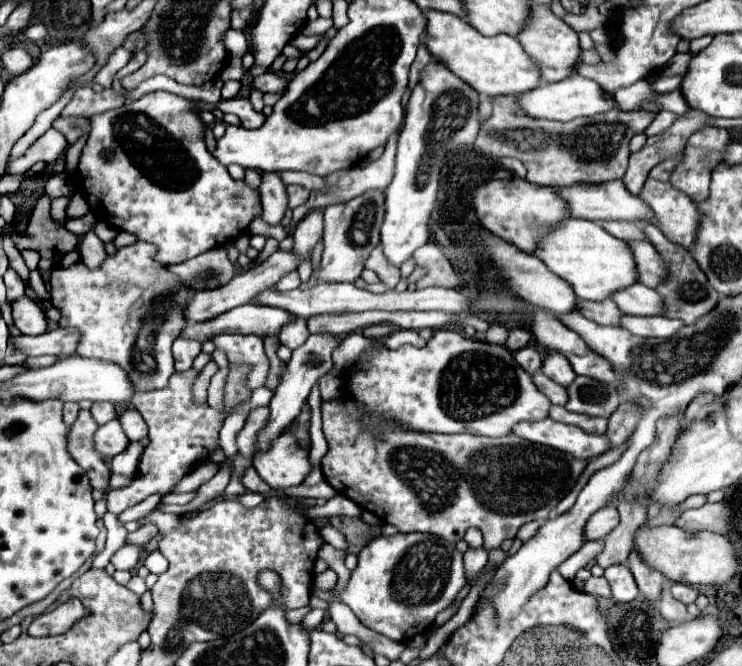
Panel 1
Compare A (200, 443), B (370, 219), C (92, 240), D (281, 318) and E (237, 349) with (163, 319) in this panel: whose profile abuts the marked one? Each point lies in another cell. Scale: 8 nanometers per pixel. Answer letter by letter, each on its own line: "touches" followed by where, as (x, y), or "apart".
A: touches (157, 389)
B: apart
C: touches (92, 267)
D: touches (183, 328)
E: apart

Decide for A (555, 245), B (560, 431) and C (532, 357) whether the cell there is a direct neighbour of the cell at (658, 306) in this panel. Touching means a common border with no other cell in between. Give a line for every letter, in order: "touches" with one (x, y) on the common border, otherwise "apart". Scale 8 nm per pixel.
A: touches (623, 290)
B: apart
C: apart

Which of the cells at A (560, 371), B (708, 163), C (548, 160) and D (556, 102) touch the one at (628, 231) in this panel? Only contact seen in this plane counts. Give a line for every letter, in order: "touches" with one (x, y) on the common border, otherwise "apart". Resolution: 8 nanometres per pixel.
A: apart
B: apart
C: apart
D: apart

